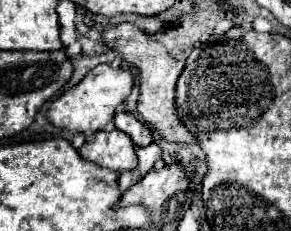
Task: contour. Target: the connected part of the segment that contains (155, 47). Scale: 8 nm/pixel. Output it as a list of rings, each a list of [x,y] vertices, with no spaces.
[[[122,22],[118,26],[106,26],[104,28],[104,42],[112,50],[116,50],[122,56],[122,60],[130,62],[138,70],[138,74],[140,74],[138,112],[140,112],[142,120],[148,126],[156,128],[162,134],[162,138],[166,138],[168,142],[198,144],[198,140],[186,130],[186,126],[182,124],[182,120],[176,114],[176,80],[178,80],[180,72],[184,70],[184,62],[174,60],[160,42],[152,40],[136,24]]]

